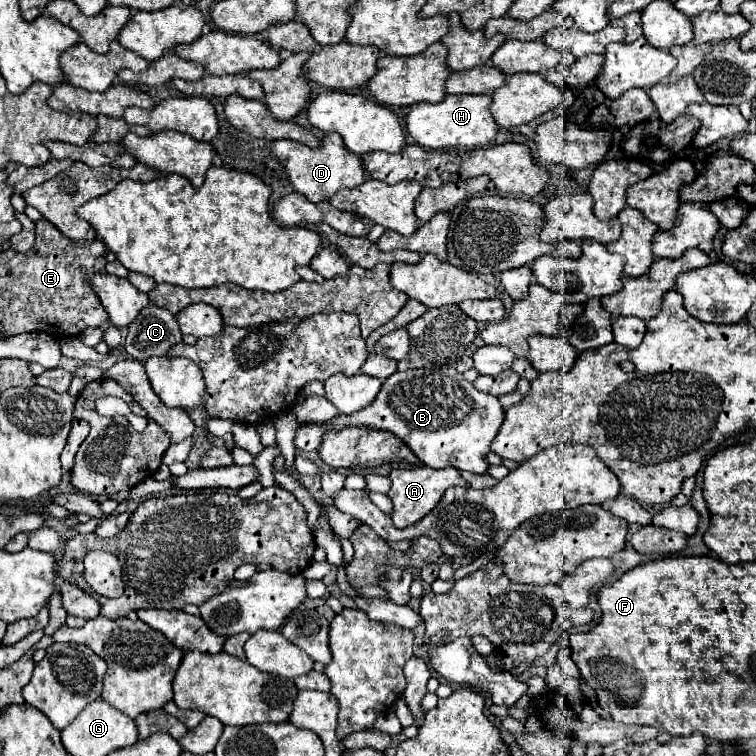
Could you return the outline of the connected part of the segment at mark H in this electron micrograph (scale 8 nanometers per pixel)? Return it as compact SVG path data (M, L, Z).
M448 94L442 102L430 104L420 102L410 108L406 116L406 128L410 136L424 148L448 150L448 148L484 148L488 146L498 132L496 120L490 112L492 98L486 94L478 96L452 96Z

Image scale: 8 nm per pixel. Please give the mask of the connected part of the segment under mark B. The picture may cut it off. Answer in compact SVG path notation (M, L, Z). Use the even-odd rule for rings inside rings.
M422 368L406 370L390 376L374 402L356 414L338 414L330 422L322 424L298 424L294 446L304 452L318 450L322 436L328 430L342 430L346 426L368 426L374 430L386 430L396 434L402 442L410 446L416 458L430 468L454 466L458 470L468 470L474 474L484 474L488 470L486 456L490 454L490 442L498 434L504 422L504 410L496 396L478 392L456 368Z

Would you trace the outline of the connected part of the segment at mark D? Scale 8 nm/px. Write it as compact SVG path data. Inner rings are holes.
M326 134L322 138L320 148L308 148L306 144L294 142L294 140L274 140L272 152L286 166L286 172L290 176L294 190L304 194L312 202L330 200L334 192L342 188L356 188L366 182L366 170L362 164L362 156L350 154L350 150L344 146L342 136L338 134Z

